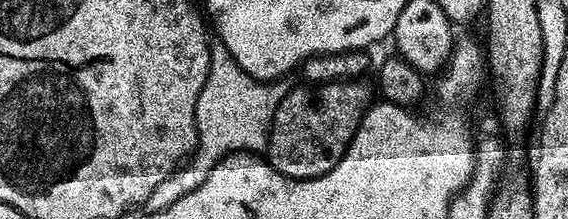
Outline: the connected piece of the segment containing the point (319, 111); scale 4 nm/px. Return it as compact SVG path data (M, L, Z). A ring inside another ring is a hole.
M360 79L335 81L329 85L303 87L304 89L296 89L293 93L285 92L276 106L276 114L272 116L272 124L268 131L268 164L273 165L282 175L294 177L298 181L304 181L307 177L321 177L332 170L348 150L348 145L369 108L368 89L364 83Z

